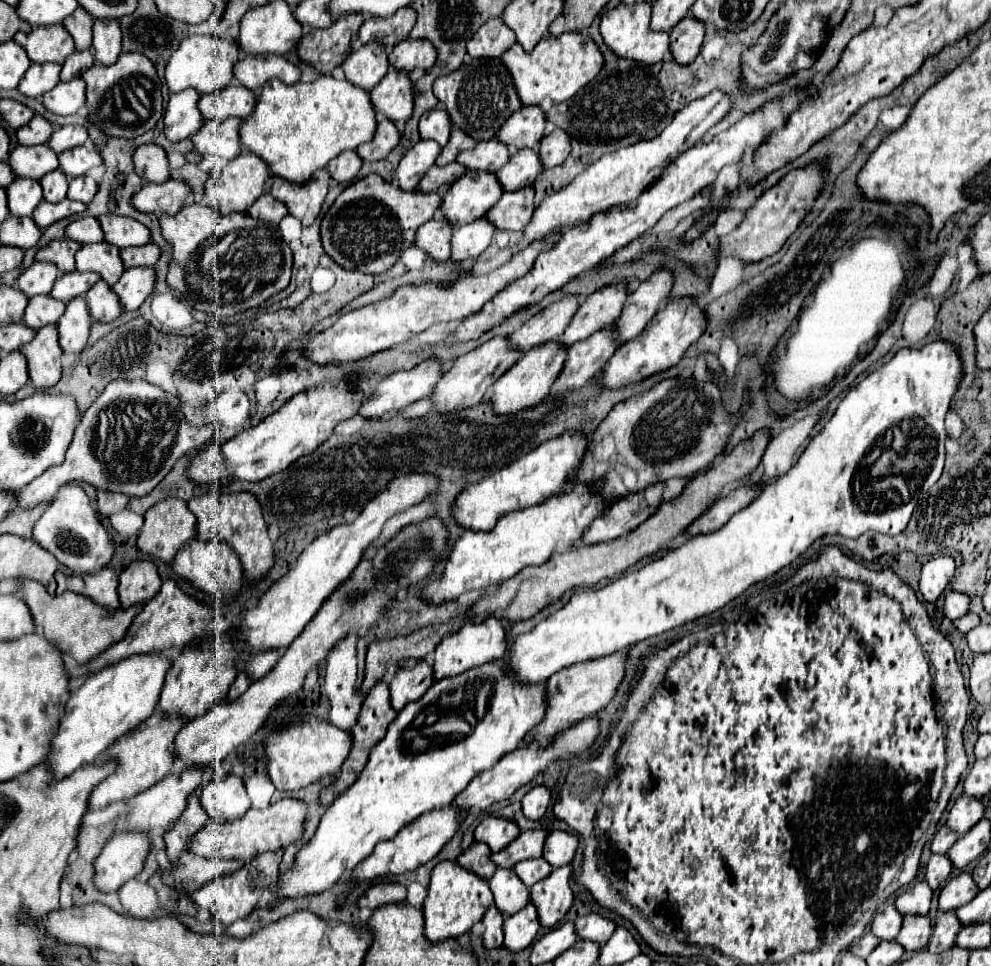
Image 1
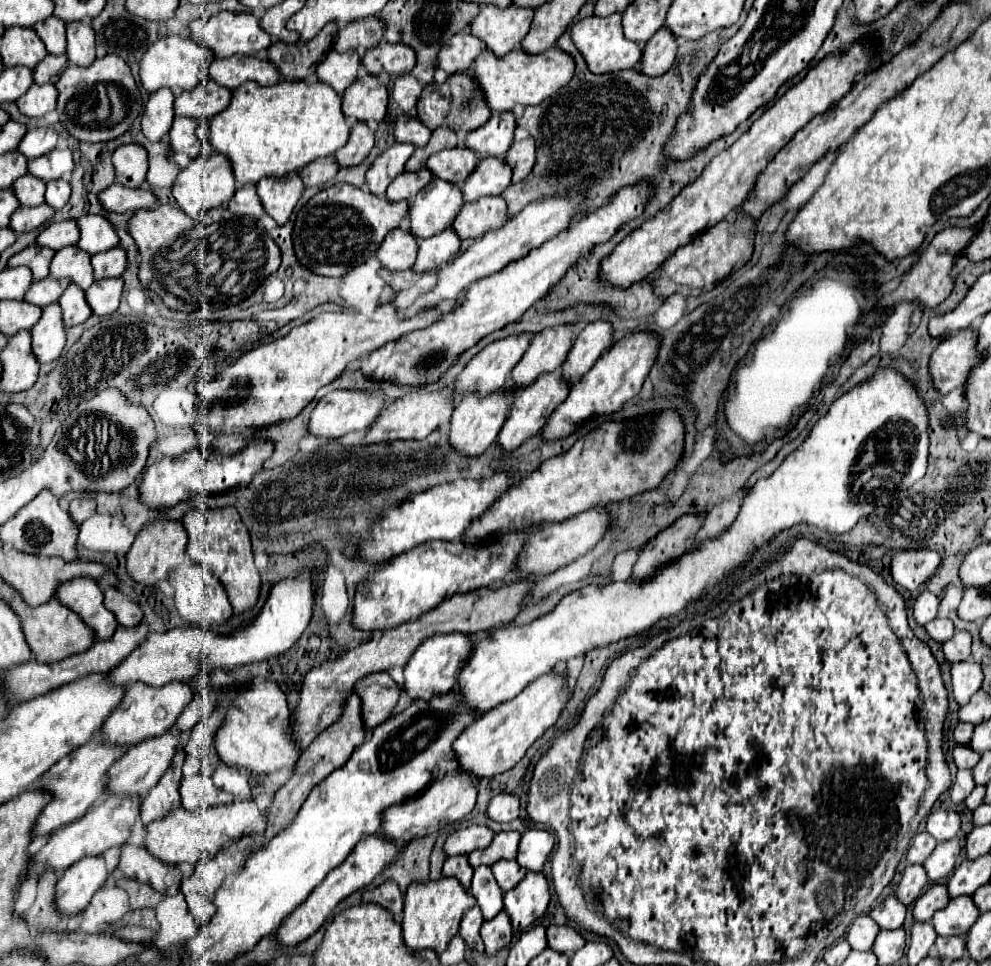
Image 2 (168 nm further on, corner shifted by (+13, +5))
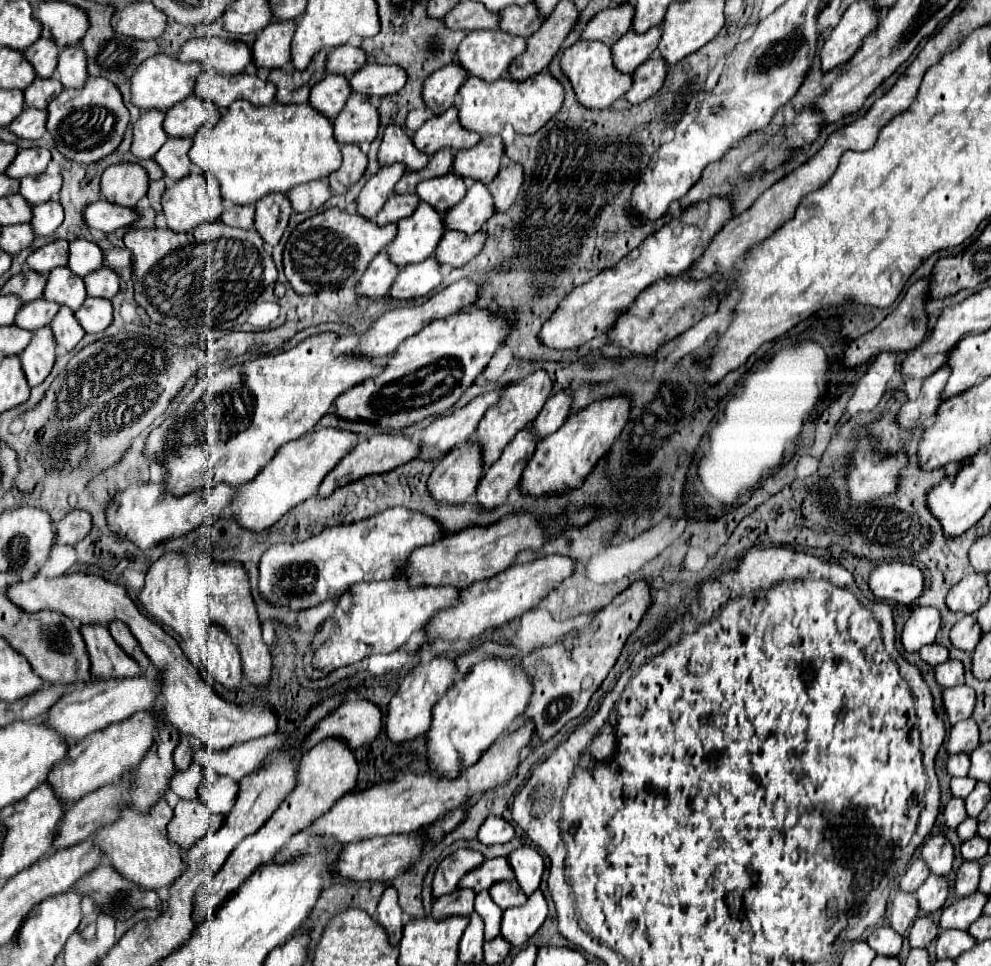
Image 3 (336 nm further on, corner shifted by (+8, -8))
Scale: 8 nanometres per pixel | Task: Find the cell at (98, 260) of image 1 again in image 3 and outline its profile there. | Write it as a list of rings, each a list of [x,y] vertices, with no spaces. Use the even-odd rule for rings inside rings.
[[[68,266],[54,268],[48,274],[48,284],[46,284],[44,296],[46,296],[46,300],[58,302],[62,306],[70,306],[76,312],[86,300],[84,278],[76,276],[72,270],[68,270]]]

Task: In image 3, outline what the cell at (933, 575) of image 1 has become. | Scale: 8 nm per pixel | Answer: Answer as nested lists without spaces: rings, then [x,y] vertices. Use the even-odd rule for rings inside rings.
[[[884,562],[872,572],[870,590],[876,598],[908,606],[924,590],[924,572],[916,564]]]

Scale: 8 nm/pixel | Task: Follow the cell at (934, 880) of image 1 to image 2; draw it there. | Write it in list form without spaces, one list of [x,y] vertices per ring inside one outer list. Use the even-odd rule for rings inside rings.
[[[909,865],[903,871],[903,877],[897,885],[895,895],[903,905],[911,905],[923,893],[925,885],[927,885],[927,875],[923,865]]]

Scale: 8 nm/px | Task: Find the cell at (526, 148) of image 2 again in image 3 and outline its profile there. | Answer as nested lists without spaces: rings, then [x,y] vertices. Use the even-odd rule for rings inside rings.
[[[510,164],[498,172],[498,178],[494,178],[490,186],[498,212],[506,212],[514,204],[522,184],[524,184],[524,168],[520,164]]]

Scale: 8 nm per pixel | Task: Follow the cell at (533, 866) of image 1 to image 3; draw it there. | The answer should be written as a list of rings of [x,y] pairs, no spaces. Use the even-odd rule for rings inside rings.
[[[516,880],[496,882],[494,886],[490,886],[490,896],[502,910],[510,906],[522,906],[522,902],[526,902],[526,894],[522,894],[522,888]]]

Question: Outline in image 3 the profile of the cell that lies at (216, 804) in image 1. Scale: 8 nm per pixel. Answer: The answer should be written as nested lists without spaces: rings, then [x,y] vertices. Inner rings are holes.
[[[198,798],[178,800],[174,806],[174,818],[168,826],[170,840],[188,850],[208,830],[216,832],[224,822],[224,814],[212,814]]]

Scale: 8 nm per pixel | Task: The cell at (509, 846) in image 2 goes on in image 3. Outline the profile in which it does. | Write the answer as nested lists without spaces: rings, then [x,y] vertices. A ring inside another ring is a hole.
[[[500,856],[500,858],[484,860],[482,866],[468,872],[458,886],[460,888],[472,888],[474,892],[480,892],[484,888],[490,888],[494,882],[512,880],[512,878],[514,878],[514,870],[512,870],[508,858]]]

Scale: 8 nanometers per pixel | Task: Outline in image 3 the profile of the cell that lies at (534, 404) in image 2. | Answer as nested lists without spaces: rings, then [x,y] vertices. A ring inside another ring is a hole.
[[[526,426],[526,430],[520,430],[512,438],[510,446],[506,446],[506,450],[502,452],[502,458],[498,458],[498,462],[494,462],[494,466],[490,466],[488,472],[484,472],[476,496],[476,502],[484,510],[490,510],[506,502],[508,492],[520,482],[522,472],[528,460],[532,458],[534,450],[536,438],[534,434],[530,434],[530,428]]]

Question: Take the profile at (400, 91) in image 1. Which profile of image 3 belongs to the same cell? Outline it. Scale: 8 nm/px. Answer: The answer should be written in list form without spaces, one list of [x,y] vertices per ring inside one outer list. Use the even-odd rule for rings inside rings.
[[[352,92],[344,110],[334,118],[334,136],[340,144],[372,142],[378,134],[380,112],[370,96]]]

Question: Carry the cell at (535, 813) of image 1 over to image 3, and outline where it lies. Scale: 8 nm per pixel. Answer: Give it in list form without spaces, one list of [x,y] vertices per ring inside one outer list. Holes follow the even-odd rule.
[[[488,816],[478,832],[482,844],[502,844],[514,838],[514,826],[500,816]]]

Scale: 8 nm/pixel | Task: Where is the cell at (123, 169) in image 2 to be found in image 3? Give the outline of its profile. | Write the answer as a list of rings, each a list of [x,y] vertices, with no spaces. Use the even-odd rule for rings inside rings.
[[[136,162],[108,166],[102,174],[102,196],[108,202],[134,208],[148,192],[148,172]]]

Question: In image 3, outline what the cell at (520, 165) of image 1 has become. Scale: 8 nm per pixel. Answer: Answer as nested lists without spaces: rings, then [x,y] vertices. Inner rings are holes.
[[[476,182],[464,196],[464,200],[450,208],[446,214],[448,230],[462,230],[466,234],[474,234],[480,230],[486,220],[496,212],[494,198],[484,182]]]

